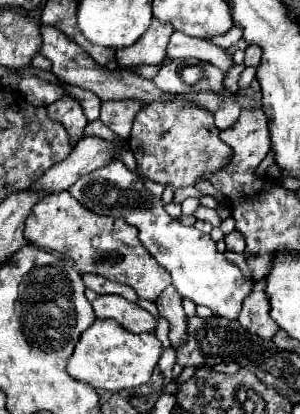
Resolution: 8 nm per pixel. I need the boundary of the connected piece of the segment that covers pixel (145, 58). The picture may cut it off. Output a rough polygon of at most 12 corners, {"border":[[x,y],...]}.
{"border":[[153,18],[129,48],[115,50],[119,68],[161,64],[173,26]]}

